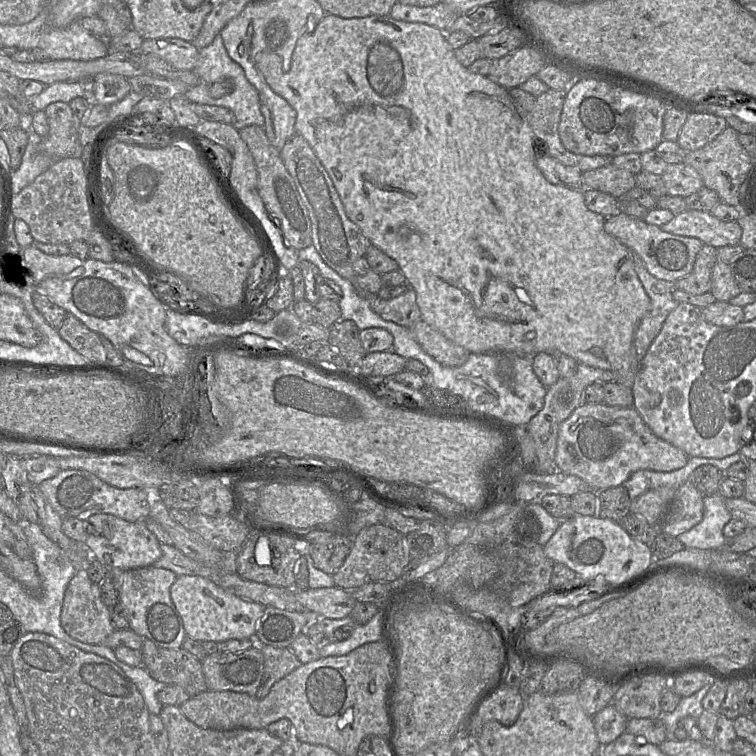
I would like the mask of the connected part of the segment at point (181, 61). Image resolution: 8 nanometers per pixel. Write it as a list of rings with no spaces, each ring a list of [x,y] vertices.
[[[179,38],[144,39],[143,53],[155,54],[176,69],[193,70],[199,59],[199,49]]]

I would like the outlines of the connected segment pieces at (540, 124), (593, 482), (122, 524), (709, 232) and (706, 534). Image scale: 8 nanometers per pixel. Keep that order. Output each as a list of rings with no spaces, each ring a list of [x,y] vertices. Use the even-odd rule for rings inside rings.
[[[549,88],[536,97],[533,109],[527,113],[529,125],[536,136],[535,148],[539,147],[558,162],[576,167],[582,172],[612,164],[612,156],[574,154],[563,146],[558,126],[566,94],[566,90]]]
[[[582,403],[559,426],[555,463],[558,471],[580,477],[592,491],[603,491],[623,485],[638,470],[669,472],[684,467],[689,458],[683,450],[655,435],[633,406]]]
[[[94,514],[87,519],[95,533],[89,534],[84,542],[93,558],[109,568],[123,571],[153,565],[162,554],[160,542],[147,529],[144,521],[129,522],[111,514]]]
[[[686,210],[659,228],[674,235],[694,237],[704,245],[715,248],[733,246],[740,242],[742,228],[737,221],[722,221],[711,212]]]
[[[719,493],[704,497],[702,521],[678,536],[685,547],[701,549],[722,547],[726,540],[723,528],[732,518],[725,499],[727,498],[722,497]]]

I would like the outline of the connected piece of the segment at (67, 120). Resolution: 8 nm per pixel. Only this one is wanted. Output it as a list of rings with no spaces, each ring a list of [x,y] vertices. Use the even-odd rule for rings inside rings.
[[[57,101],[45,108],[49,123],[48,134],[40,139],[40,150],[53,159],[53,164],[67,157],[80,157],[79,123],[69,103]]]

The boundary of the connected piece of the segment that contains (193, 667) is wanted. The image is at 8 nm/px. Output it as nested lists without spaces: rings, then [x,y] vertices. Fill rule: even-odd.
[[[143,638],[141,653],[142,666],[156,681],[166,685],[180,686],[190,697],[208,690],[202,670],[202,661],[182,647],[166,649]]]

